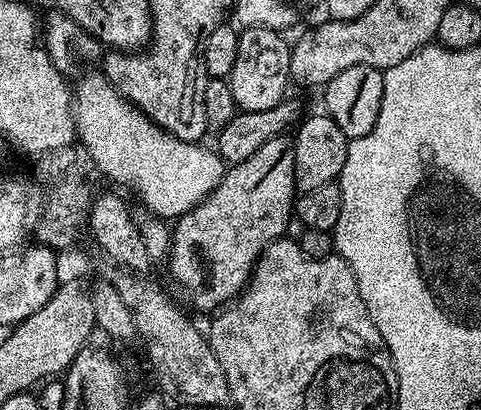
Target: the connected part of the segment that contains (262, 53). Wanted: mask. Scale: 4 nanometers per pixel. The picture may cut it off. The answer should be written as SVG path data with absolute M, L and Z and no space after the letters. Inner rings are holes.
M245 27L239 31L237 61L233 61L233 69L229 76L233 101L239 111L273 109L273 105L280 103L288 94L292 44L286 43L283 38L280 32L268 27Z

